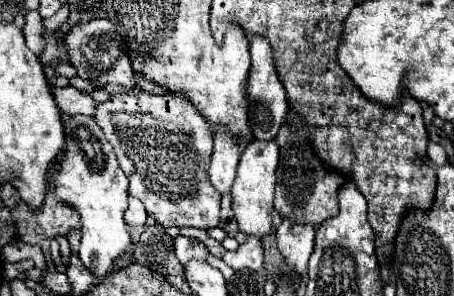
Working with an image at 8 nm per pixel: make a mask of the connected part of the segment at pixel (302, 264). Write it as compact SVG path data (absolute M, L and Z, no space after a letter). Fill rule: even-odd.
M283 219L275 235L277 235L277 249L283 253L287 265L295 273L303 275L307 269L307 261L313 253L315 227L311 223L295 225L291 219Z

